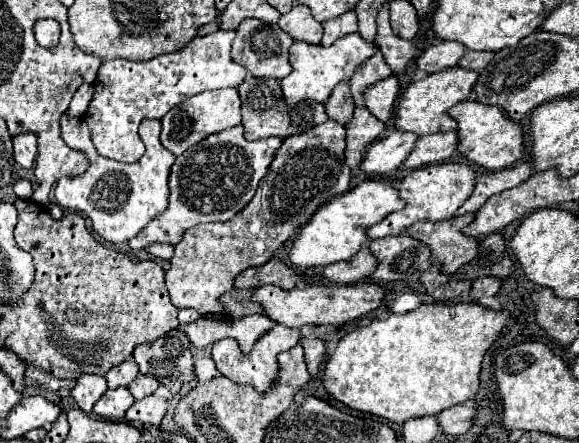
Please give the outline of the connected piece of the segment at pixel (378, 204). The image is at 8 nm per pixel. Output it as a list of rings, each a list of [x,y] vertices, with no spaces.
[[[362,181],[354,189],[316,209],[312,219],[292,241],[288,259],[296,267],[324,267],[336,261],[346,261],[366,243],[366,229],[398,209],[404,209],[404,201],[388,181]]]

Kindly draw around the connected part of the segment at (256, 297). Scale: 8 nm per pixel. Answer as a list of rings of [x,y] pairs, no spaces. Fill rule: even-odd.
[[[360,281],[356,285],[308,285],[304,289],[280,289],[276,285],[262,285],[254,291],[252,301],[262,305],[262,313],[276,323],[300,329],[304,325],[344,325],[360,315],[378,309],[384,291],[376,283]]]

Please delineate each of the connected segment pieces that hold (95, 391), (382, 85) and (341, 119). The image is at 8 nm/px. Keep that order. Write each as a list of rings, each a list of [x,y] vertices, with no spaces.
[[[82,375],[76,383],[76,387],[72,389],[72,397],[84,413],[90,413],[94,403],[104,395],[106,389],[108,387],[106,387],[104,377],[100,377],[100,375]]]
[[[392,75],[388,79],[382,79],[376,85],[370,85],[364,91],[364,107],[374,113],[380,121],[390,121],[392,111],[394,111],[394,103],[398,97],[398,79]]]
[[[348,81],[336,85],[336,89],[332,91],[332,95],[328,97],[328,103],[324,103],[326,113],[330,119],[346,125],[352,119],[352,111],[354,111],[354,99],[348,87]]]

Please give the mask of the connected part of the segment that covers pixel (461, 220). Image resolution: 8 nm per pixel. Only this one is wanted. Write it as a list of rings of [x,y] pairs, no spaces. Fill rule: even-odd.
[[[466,213],[462,217],[444,219],[438,223],[422,221],[408,227],[406,235],[422,241],[432,253],[432,263],[440,263],[442,273],[450,275],[456,269],[460,269],[464,263],[474,259],[478,253],[478,241],[462,235],[460,231],[472,219],[474,215]]]

